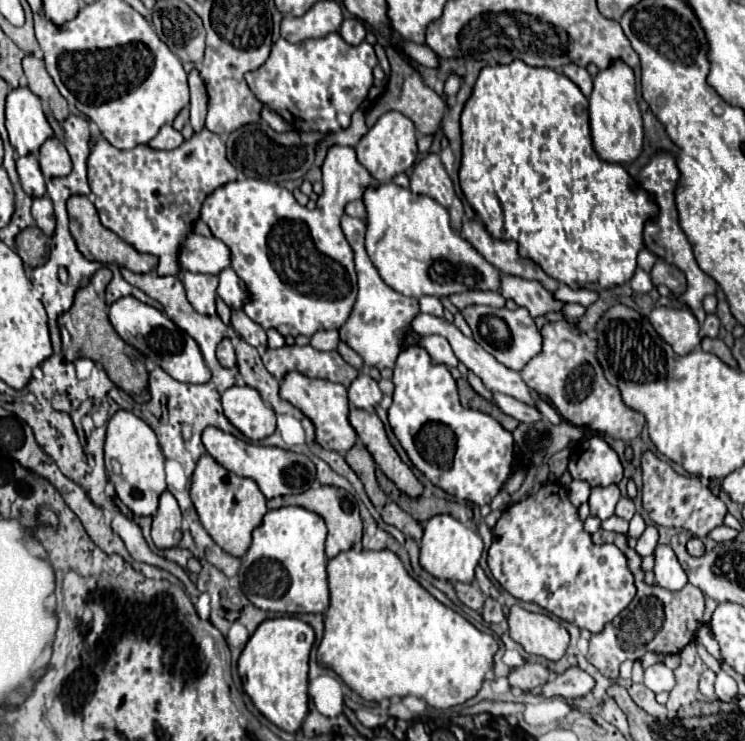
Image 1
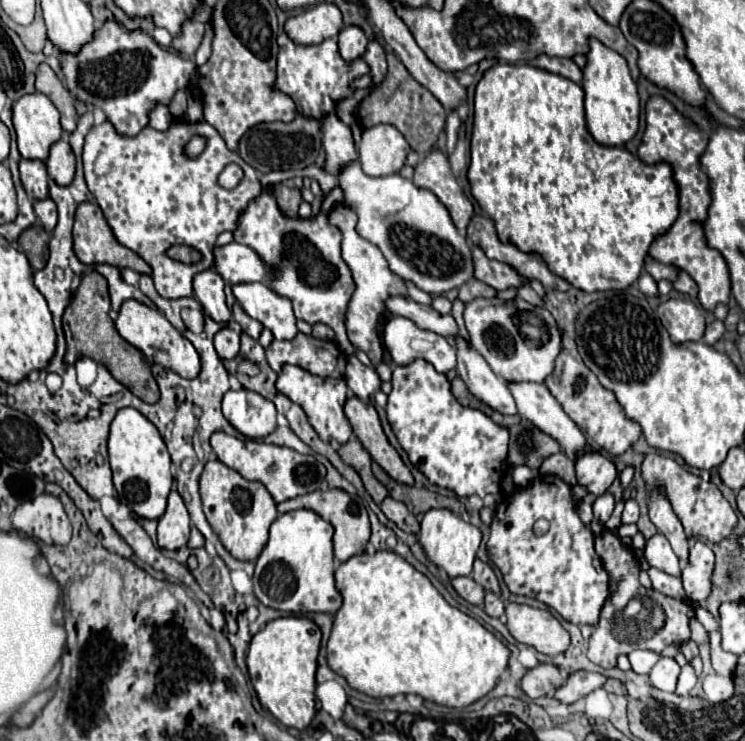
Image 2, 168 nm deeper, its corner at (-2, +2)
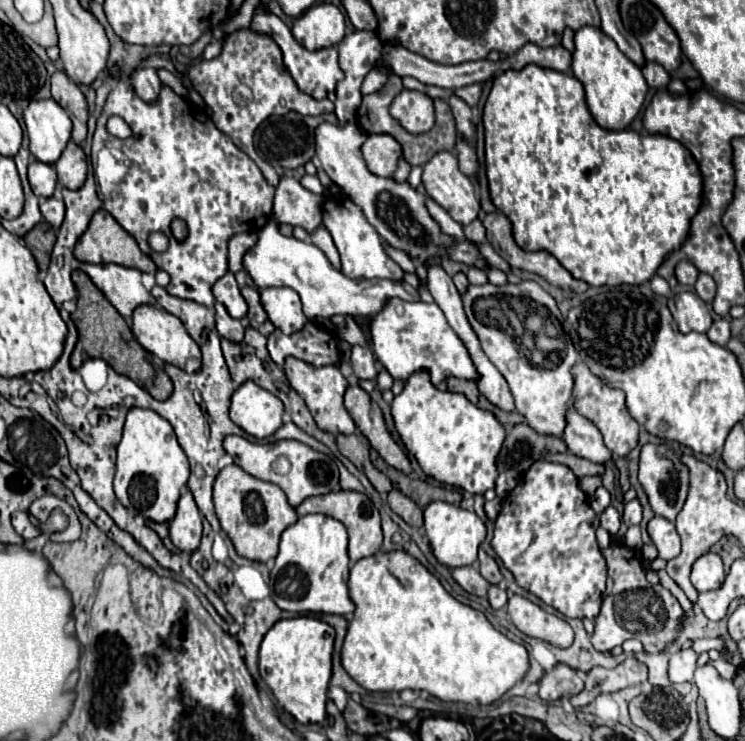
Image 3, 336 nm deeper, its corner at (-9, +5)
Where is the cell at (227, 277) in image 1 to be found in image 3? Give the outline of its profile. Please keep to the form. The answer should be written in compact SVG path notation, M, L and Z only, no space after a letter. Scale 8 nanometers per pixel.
M286 287L264 289L264 291L260 291L260 295L262 295L262 305L268 313L268 319L282 333L292 335L292 333L300 331L304 327L304 323L308 321L302 311L300 297L298 297L298 293L294 293L294 289L286 289Z

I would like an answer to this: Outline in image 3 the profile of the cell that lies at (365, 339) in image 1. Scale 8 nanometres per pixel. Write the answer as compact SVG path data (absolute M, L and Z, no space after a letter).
M346 195L328 197L322 205L322 215L324 215L322 223L328 229L328 233L332 235L336 249L340 253L342 273L346 273L346 277L350 277L350 279L382 277L382 279L394 279L394 281L402 279L404 271L398 267L398 263L394 263L386 255L378 231L366 221L362 209L358 205L354 205L354 201L350 201L350 197L346 197Z

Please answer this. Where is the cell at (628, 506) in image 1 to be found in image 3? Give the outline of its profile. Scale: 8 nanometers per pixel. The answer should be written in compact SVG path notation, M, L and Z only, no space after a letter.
M632 499L630 503L624 505L624 515L622 515L626 525L638 525L642 521L642 507L638 503L638 499Z

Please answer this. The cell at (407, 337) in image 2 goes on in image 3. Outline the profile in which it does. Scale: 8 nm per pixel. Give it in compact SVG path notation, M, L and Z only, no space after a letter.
M398 297L388 299L382 311L370 319L368 327L374 355L392 375L392 379L406 381L416 371L428 371L434 385L448 377L478 381L478 371L474 369L474 361L470 361L464 341L448 325L436 303L402 301Z

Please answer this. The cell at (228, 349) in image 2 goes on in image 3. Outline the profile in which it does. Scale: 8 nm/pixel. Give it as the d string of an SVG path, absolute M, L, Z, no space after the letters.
M216 303L216 329L218 333L234 343L240 343L244 337L244 327L238 319L230 317L230 313L226 311L226 307L222 303Z

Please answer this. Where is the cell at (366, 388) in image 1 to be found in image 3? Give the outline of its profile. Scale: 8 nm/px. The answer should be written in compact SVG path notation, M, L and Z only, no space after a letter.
M352 347L352 369L360 379L376 379L376 361L374 353L368 347Z

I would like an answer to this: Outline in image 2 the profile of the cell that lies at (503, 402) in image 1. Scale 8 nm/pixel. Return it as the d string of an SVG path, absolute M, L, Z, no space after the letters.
M461 336L457 338L457 372L467 384L469 392L481 402L489 404L501 414L517 414L515 400L505 382L499 376L495 376L491 366L483 360L483 356L477 350L467 348Z

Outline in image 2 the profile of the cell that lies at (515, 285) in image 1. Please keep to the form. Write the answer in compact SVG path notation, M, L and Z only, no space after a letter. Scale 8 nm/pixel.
M473 246L473 266L475 266L475 278L493 286L495 290L521 288L521 286L529 284L529 280L519 276L519 272L515 272L515 268L511 268L509 264L497 262L497 260L489 260L485 256L485 252L477 246Z

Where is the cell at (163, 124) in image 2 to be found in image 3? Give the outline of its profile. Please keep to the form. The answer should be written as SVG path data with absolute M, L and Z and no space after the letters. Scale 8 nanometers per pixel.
M138 67L130 73L128 81L130 81L130 85L138 97L142 97L144 101L156 101L158 91L160 91L160 79L156 75L156 69Z

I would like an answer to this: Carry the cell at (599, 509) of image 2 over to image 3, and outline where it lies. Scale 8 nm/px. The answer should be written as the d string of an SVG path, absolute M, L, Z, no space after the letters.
M608 507L602 515L600 515L600 525L610 533L610 535L616 535L618 529L620 529L620 515L614 507Z

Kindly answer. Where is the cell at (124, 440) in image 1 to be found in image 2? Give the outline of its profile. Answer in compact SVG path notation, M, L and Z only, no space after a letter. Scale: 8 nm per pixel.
M121 408L111 422L109 462L117 498L125 502L137 516L157 520L167 506L167 494L173 484L171 458L159 430L135 408Z

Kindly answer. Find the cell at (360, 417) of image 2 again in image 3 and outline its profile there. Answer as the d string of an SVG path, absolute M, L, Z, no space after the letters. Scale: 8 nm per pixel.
M350 385L344 395L344 405L346 405L350 417L354 419L356 427L360 429L360 433L380 453L380 457L388 465L392 465L404 473L410 473L410 461L408 461L406 453L398 447L398 443L388 433L382 411L370 399L370 395L362 387Z

